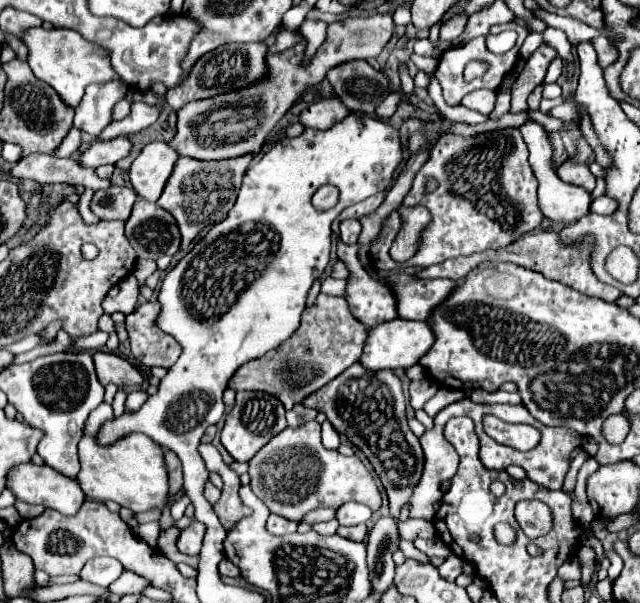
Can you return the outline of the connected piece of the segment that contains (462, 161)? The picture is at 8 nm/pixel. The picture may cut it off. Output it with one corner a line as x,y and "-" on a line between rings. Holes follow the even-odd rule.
506,128
474,138
444,136
432,148
428,162
420,168
412,182
412,188
402,200
404,206
424,204
432,214
430,224
424,228
422,246
410,260
402,264
390,258
390,242
394,240
398,227
401,226
400,214
392,212
384,220
380,234
370,246
372,266
378,272
398,270
400,266
430,268
454,256
484,252
494,246
506,248
516,242
524,232
532,232
544,220
536,204
536,188
538,182
528,164
528,150
520,130
-
430,176
438,178
438,188
432,194
424,196
424,182

